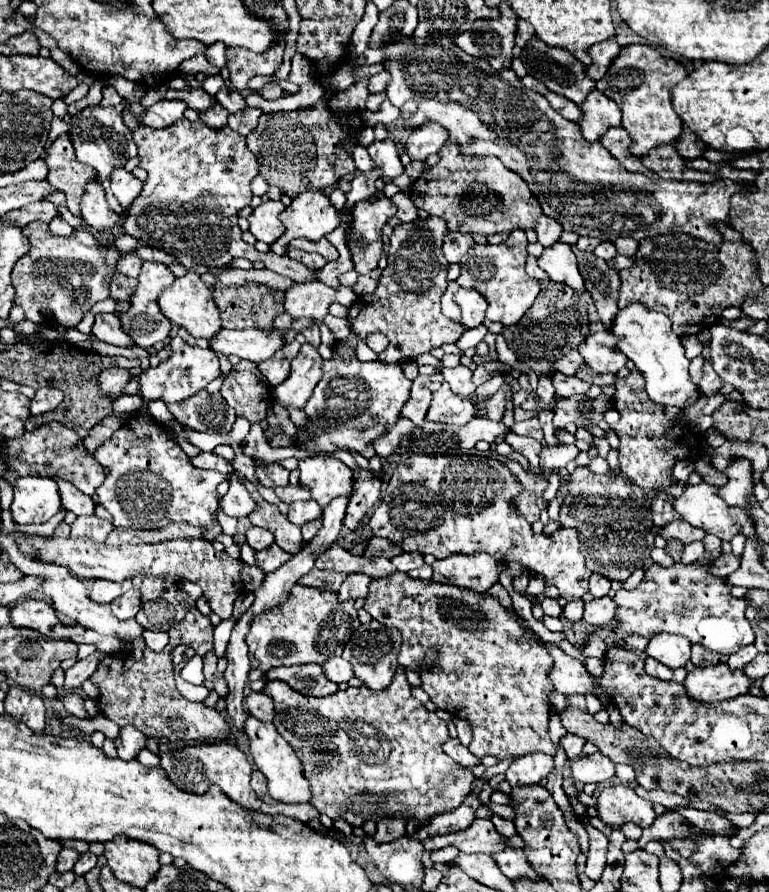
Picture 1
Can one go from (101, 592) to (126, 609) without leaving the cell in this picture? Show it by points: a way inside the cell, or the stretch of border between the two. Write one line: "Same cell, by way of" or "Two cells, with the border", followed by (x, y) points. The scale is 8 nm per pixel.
Two cells, with the border (109, 604), (112, 601), (114, 601), (114, 599), (121, 597), (126, 591), (129, 591), (131, 590), (131, 588), (133, 588)

